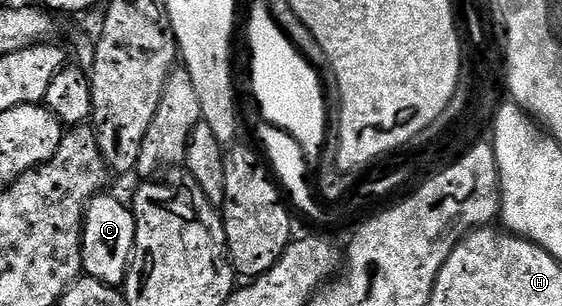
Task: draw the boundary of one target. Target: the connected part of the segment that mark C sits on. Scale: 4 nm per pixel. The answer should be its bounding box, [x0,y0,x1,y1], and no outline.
[82,193,136,288]

